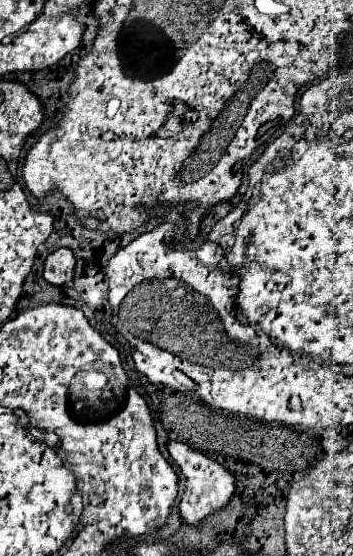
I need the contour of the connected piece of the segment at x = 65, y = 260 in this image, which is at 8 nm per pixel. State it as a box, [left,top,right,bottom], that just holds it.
[43,249,75,287]

